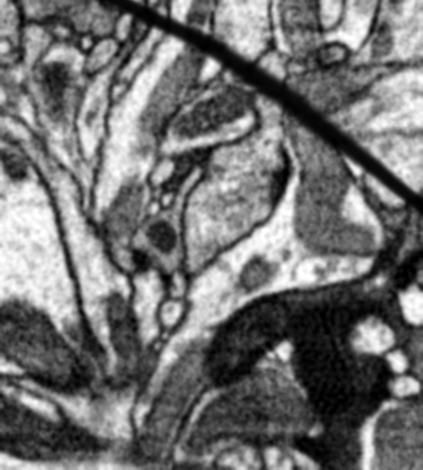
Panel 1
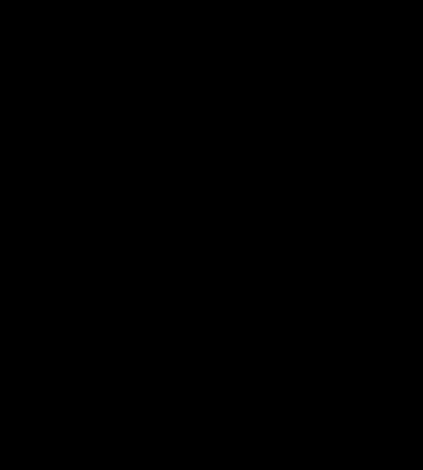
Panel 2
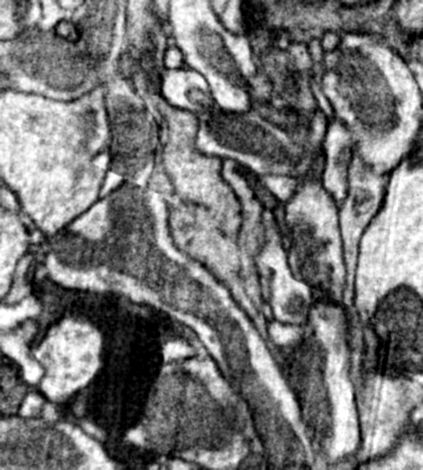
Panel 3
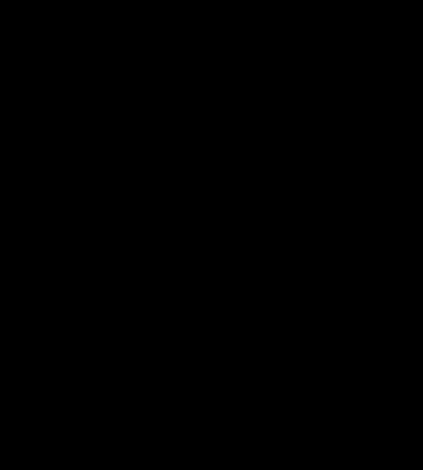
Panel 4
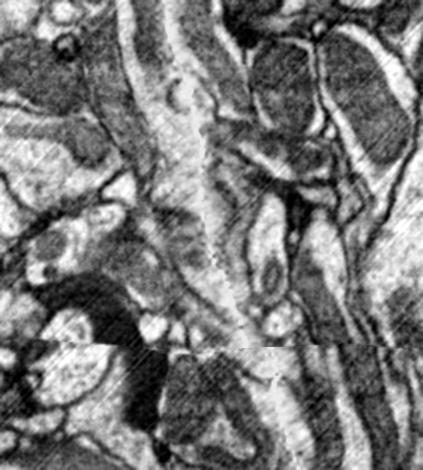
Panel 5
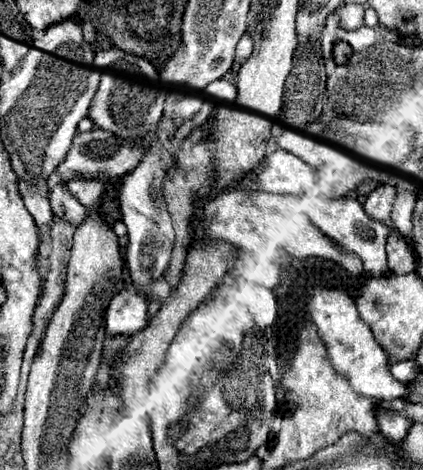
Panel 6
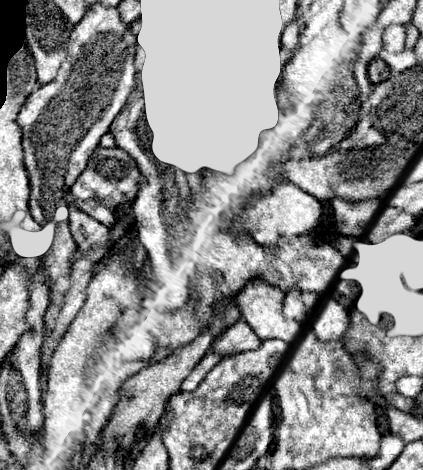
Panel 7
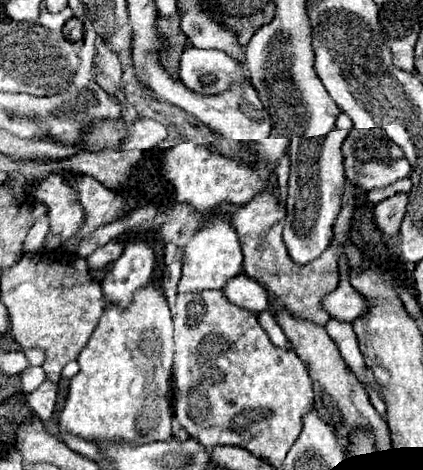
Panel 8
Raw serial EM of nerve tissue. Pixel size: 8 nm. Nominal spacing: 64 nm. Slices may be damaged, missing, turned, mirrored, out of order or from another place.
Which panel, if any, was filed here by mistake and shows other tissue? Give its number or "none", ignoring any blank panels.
none

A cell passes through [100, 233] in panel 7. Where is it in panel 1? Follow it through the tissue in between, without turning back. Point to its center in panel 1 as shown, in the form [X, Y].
[92, 112]

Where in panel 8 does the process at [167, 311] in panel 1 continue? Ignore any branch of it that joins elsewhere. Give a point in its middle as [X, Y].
[345, 304]

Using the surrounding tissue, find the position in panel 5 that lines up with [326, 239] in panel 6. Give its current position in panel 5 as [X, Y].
[86, 252]

